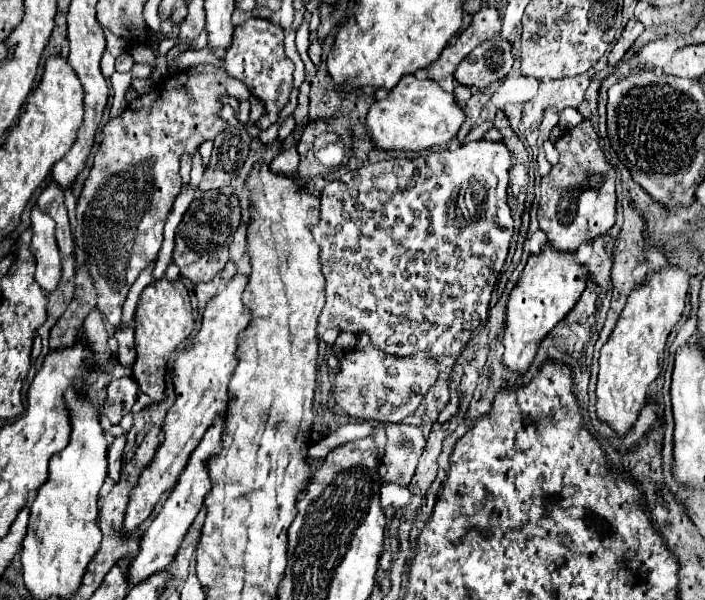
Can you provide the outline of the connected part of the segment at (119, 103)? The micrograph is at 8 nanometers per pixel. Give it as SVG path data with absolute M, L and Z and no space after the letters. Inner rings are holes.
M114 72L111 76L111 83L113 87L113 103L111 103L111 109L109 109L109 119L115 119L123 113L127 101L125 101L125 94L130 87L132 77L130 74Z

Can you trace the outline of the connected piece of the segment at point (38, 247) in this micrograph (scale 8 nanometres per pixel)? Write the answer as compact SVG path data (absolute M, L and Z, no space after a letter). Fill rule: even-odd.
M39 207L31 211L31 253L37 261L35 279L45 293L51 293L61 279L61 253L55 243L55 225L49 215L45 215Z

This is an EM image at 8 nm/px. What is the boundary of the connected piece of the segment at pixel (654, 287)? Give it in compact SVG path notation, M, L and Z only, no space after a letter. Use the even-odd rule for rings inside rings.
M665 267L645 283L633 289L629 301L599 357L599 379L597 379L597 419L607 423L617 437L623 437L633 429L639 411L645 405L649 385L659 377L665 343L685 307L685 295L689 289L689 273L679 267Z

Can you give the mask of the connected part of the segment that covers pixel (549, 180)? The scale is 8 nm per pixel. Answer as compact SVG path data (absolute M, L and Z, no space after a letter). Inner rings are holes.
M591 121L569 129L557 143L559 163L541 179L539 227L555 251L571 253L585 241L605 235L615 223L615 171L605 159Z

